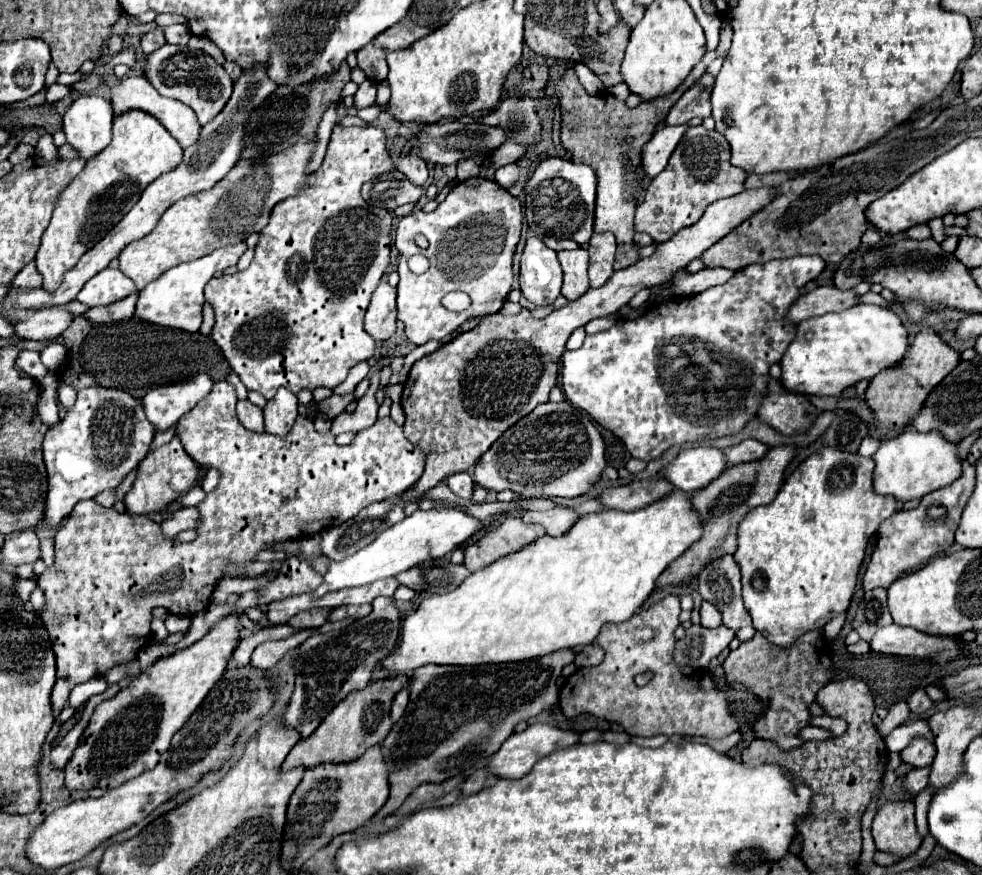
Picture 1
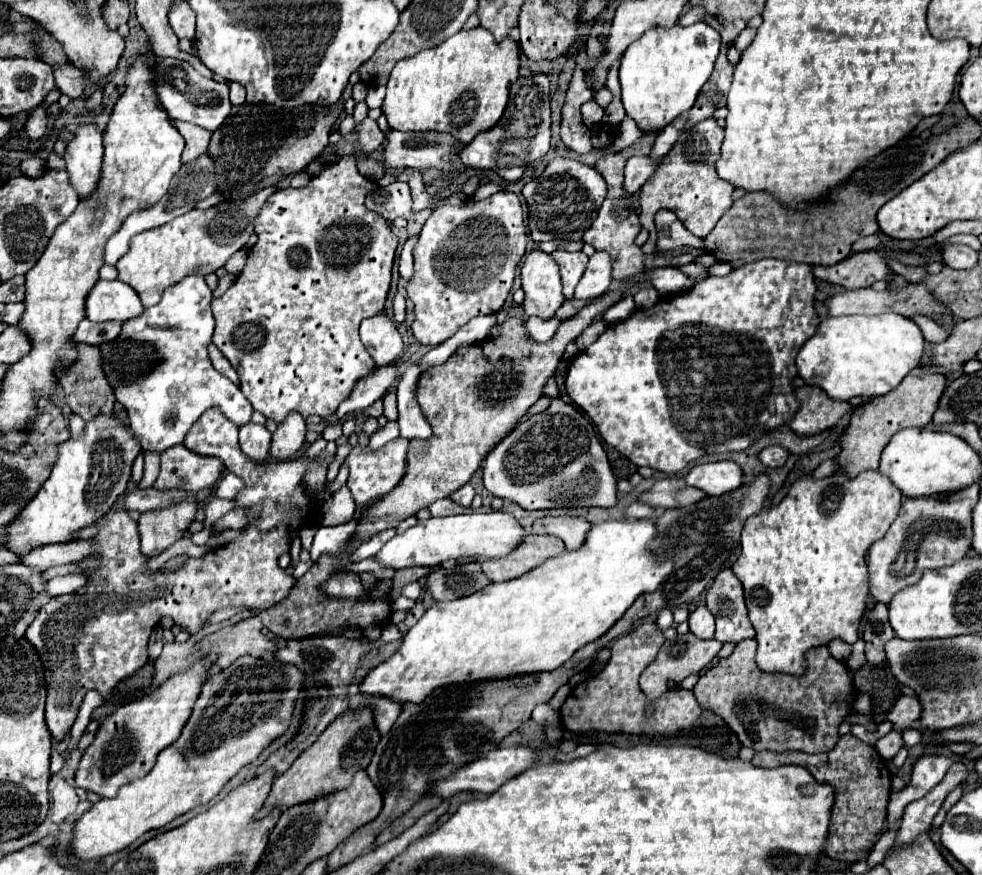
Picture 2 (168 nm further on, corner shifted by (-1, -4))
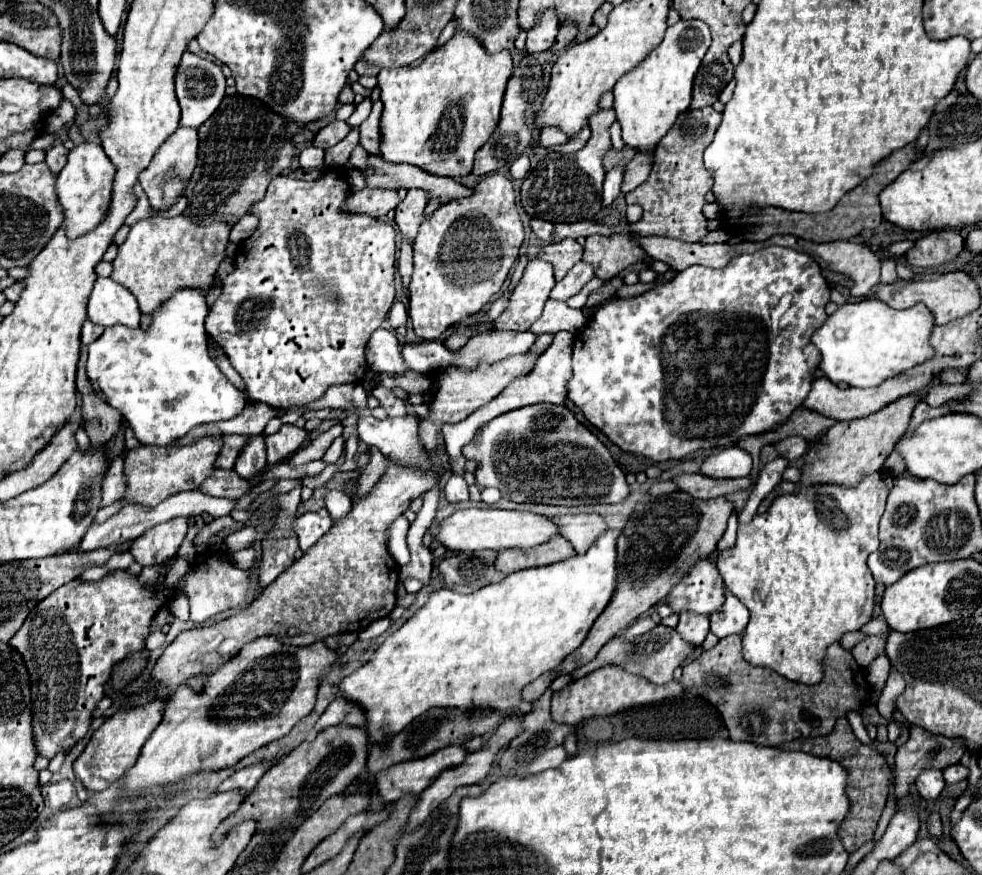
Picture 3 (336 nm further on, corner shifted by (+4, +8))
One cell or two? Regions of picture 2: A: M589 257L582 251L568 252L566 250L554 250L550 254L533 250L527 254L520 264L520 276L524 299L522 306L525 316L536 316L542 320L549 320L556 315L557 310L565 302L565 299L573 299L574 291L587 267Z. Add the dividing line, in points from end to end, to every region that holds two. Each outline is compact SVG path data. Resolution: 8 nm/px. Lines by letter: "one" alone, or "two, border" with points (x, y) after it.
A: two, border (550, 254), (558, 266), (561, 291), (565, 298)

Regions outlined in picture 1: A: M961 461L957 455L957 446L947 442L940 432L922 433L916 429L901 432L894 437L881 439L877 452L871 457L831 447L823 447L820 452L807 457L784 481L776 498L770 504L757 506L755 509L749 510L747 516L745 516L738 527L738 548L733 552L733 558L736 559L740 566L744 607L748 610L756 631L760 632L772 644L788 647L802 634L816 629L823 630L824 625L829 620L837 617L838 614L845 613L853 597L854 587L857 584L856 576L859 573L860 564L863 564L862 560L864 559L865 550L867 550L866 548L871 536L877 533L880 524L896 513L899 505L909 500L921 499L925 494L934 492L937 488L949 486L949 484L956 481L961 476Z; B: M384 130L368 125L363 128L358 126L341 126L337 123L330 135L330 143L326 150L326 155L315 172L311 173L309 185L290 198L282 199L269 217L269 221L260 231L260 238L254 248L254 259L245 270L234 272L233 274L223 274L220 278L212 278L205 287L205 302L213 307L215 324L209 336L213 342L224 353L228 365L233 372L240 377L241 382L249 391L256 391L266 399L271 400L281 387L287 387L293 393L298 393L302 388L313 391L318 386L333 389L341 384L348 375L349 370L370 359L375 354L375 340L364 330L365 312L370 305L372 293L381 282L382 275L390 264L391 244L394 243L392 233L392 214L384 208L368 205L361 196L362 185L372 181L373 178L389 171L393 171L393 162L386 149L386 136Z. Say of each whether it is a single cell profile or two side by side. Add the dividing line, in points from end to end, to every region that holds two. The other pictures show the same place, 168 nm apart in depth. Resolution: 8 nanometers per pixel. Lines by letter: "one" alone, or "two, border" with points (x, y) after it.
A: two, border (872, 457), (874, 462), (872, 488), (878, 494), (891, 495), (898, 505)
B: one

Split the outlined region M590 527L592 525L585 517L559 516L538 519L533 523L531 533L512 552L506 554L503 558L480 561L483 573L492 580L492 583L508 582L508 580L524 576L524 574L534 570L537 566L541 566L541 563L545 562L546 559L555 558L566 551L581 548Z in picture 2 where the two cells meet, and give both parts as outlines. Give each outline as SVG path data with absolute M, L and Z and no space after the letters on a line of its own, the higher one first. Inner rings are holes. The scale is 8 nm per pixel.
M544 517L533 523L532 533L556 536L565 543L566 551L581 548L592 527L585 517Z
M531 532L517 548L503 558L480 561L480 564L483 573L492 583L508 582L541 566L546 559L555 558L565 552L565 543L556 536Z

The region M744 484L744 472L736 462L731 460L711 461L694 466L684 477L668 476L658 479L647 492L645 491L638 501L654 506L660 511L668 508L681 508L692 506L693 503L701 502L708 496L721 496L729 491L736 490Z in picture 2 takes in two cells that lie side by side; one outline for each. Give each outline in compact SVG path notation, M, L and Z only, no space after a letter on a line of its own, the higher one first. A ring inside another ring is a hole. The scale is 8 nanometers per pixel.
M715 460L694 466L684 479L686 485L702 490L708 496L721 496L743 486L744 472L736 462Z
M668 476L658 479L647 492L645 491L638 501L654 506L660 511L668 508L692 506L708 497L704 491L686 485L684 477Z

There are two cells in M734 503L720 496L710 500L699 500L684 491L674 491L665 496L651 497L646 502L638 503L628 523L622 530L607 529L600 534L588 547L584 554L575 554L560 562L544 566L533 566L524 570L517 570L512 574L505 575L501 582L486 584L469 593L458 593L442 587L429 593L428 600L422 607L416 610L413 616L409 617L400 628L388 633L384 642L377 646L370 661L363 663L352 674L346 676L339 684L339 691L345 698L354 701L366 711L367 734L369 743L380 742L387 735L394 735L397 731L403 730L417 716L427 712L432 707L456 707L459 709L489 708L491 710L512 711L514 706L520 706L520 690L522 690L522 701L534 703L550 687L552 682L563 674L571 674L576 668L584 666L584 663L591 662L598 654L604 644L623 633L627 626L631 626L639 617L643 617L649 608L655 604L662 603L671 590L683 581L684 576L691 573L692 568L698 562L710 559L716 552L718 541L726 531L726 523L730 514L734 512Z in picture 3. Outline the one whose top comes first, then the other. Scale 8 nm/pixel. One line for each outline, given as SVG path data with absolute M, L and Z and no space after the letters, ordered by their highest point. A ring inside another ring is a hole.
M679 490L668 493L665 496L651 497L646 502L638 503L617 540L618 585L616 585L615 597L612 597L611 605L596 619L591 633L586 636L579 648L566 655L560 661L559 666L540 675L539 678L524 686L521 693L522 701L534 703L558 676L571 674L576 668L584 666L584 663L591 662L604 644L611 641L612 638L621 635L627 626L631 626L640 616L643 617L645 615L644 612L649 608L665 601L668 594L671 594L671 590L683 581L686 574L691 573L692 568L698 562L710 559L710 556L716 552L718 541L725 533L726 523L730 518L730 514L734 511L734 503L731 500L727 500L726 497L720 496L710 500L699 500L692 497L691 494Z
M607 529L604 533L596 537L584 554L575 554L571 558L566 558L549 565L533 566L524 570L517 570L517 572L505 575L501 582L486 584L475 589L473 592L462 594L448 590L446 587L431 591L428 600L422 607L416 610L413 616L408 618L407 622L404 622L394 632L388 633L384 642L380 646L377 646L377 650L374 651L370 661L363 663L362 666L354 670L349 676L346 676L339 684L340 694L362 706L362 709L366 711L367 726L365 726L365 729L367 729L369 743L380 742L387 735L394 735L397 731L403 730L417 716L427 712L432 707L456 707L459 709L489 708L491 710L509 712L512 711L514 706L520 706L520 690L530 682L536 680L536 678L539 678L540 675L559 666L560 661L566 655L576 650L576 648L579 648L586 639L586 636L591 633L596 619L611 605L612 597L615 597L616 585L618 585L617 540L620 534L622 534L622 530Z

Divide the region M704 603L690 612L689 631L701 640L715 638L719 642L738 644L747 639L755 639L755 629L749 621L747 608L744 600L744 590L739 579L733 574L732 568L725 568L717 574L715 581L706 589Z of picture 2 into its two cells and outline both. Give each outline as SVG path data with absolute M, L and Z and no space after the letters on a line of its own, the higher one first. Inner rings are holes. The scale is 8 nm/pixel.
M725 568L717 574L704 597L706 608L715 618L716 640L723 644L738 644L743 640L755 639L756 632L748 618L743 586L732 568Z
M704 603L698 604L698 607L690 613L689 620L687 620L689 631L701 640L713 639L716 630L715 618L706 605Z

